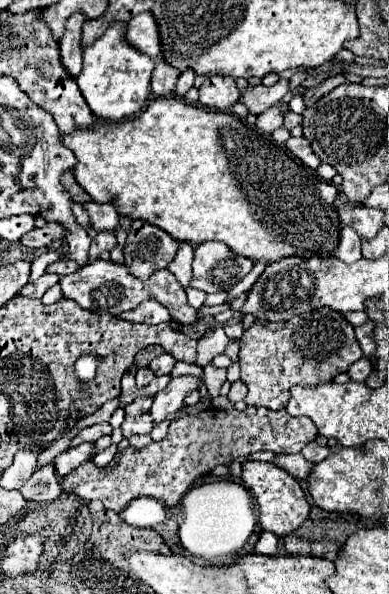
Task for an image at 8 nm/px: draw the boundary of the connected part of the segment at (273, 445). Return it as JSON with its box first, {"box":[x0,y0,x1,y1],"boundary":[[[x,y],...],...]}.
{"box":[61,407,317,513],"boundary":[[[209,407],[171,421],[167,437],[159,443],[153,441],[143,449],[123,449],[113,467],[97,467],[93,461],[81,463],[73,473],[63,477],[61,487],[65,493],[77,495],[85,501],[97,499],[105,509],[113,509],[117,513],[137,497],[153,497],[163,501],[167,507],[175,507],[193,481],[211,473],[217,465],[231,465],[235,459],[261,449],[273,453],[299,453],[303,445],[315,437],[317,429],[309,417],[291,417],[285,409],[271,411],[265,407],[247,407],[245,411],[223,411]]]}

